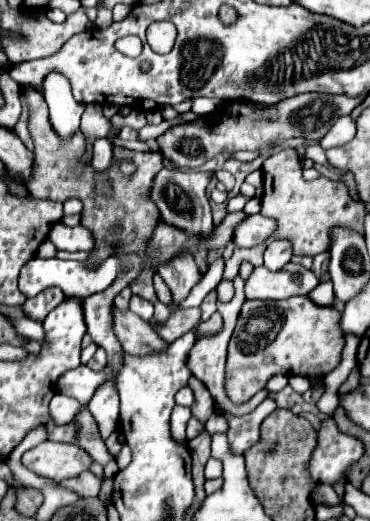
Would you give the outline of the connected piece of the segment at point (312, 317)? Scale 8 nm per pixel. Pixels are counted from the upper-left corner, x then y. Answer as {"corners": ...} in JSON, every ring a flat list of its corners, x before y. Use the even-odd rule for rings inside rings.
{"corners":[[306,295,284,299,284,303,280,303,280,305,284,305,284,307,278,309,274,301,246,301,242,305,234,335,232,335,230,345,228,345,228,363,226,363,226,381,224,381,226,395,228,395,228,399,232,399,232,403,246,403,250,397,254,397,260,389,266,387,270,377,274,377,278,373,282,373,286,377,292,377,292,375,322,377,322,375,330,373,340,361,344,337,342,337,342,331,340,331,340,315,342,313,336,311,336,307,320,307],[252,315,270,317,274,321,274,327,266,335,246,333,244,325,248,321,248,317,252,317]]}

